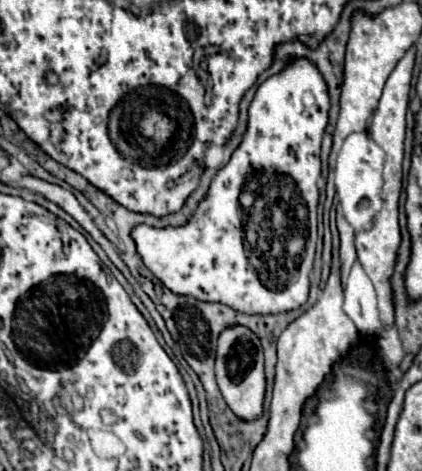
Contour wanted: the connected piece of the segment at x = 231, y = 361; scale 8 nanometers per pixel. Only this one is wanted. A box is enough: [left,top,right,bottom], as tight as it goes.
[215,326,265,418]

